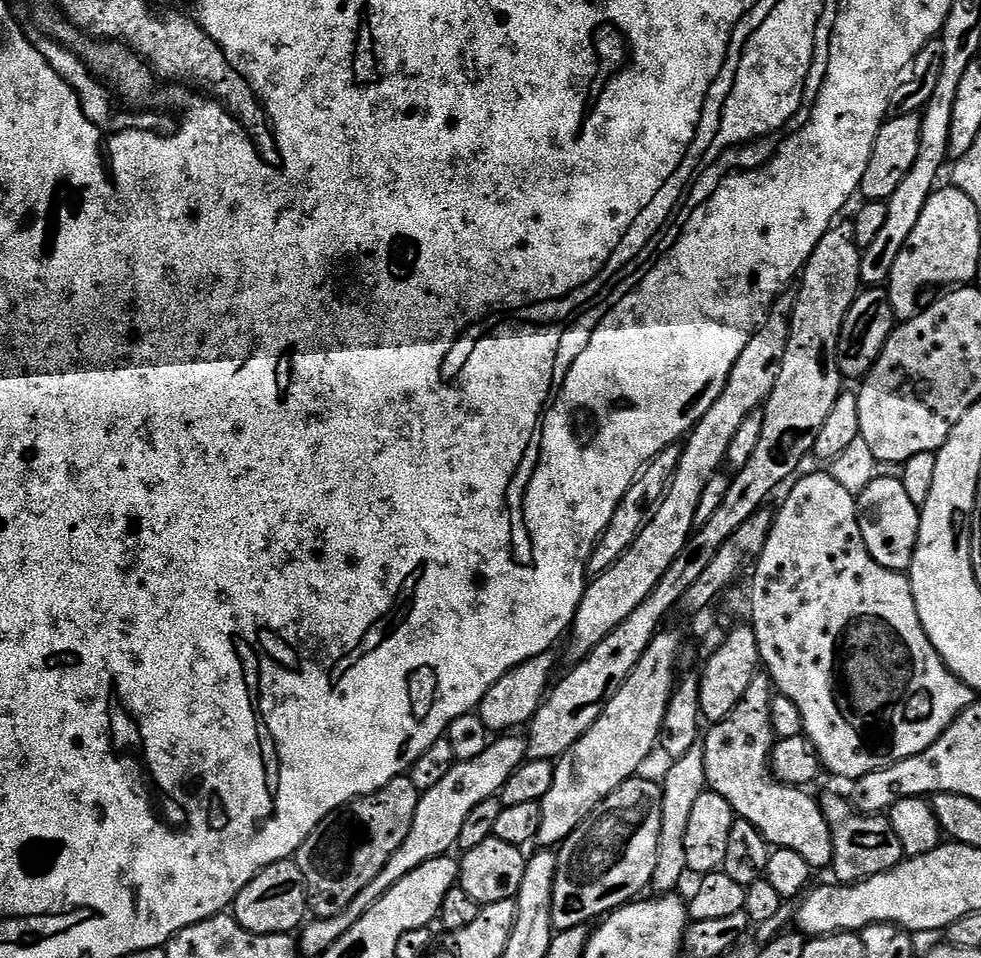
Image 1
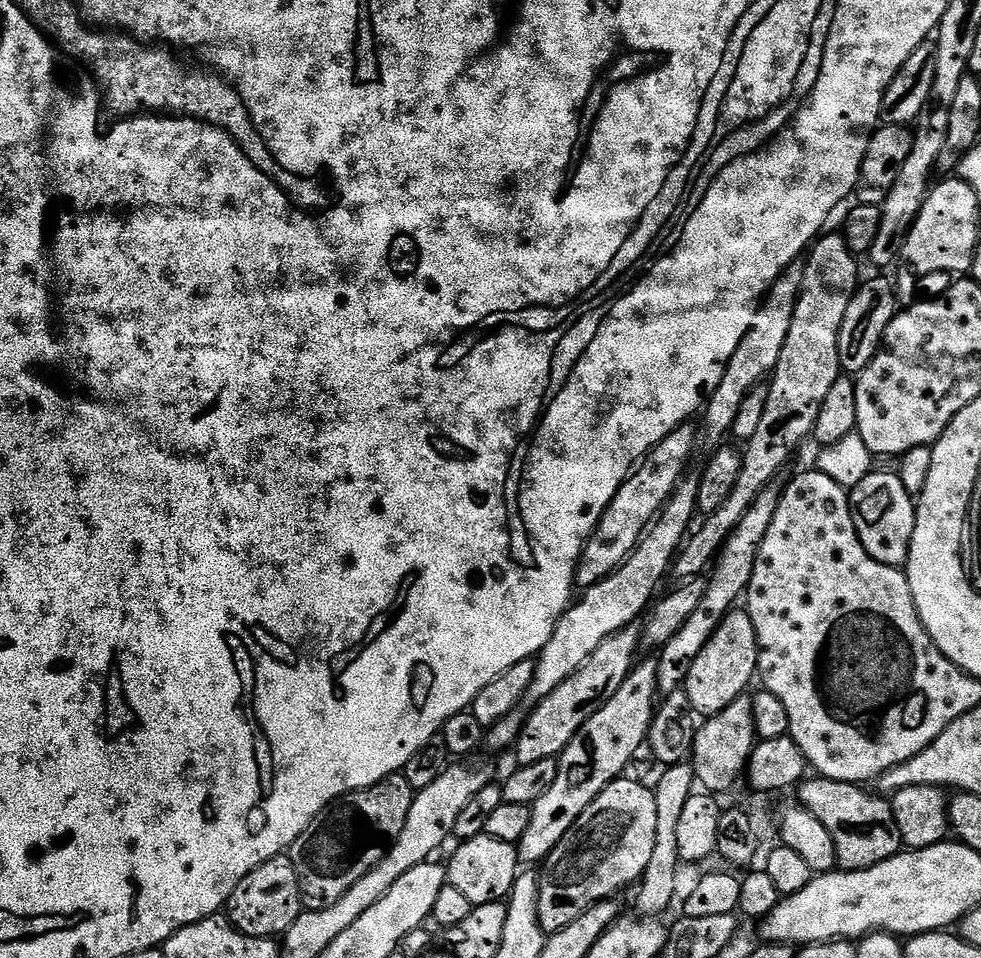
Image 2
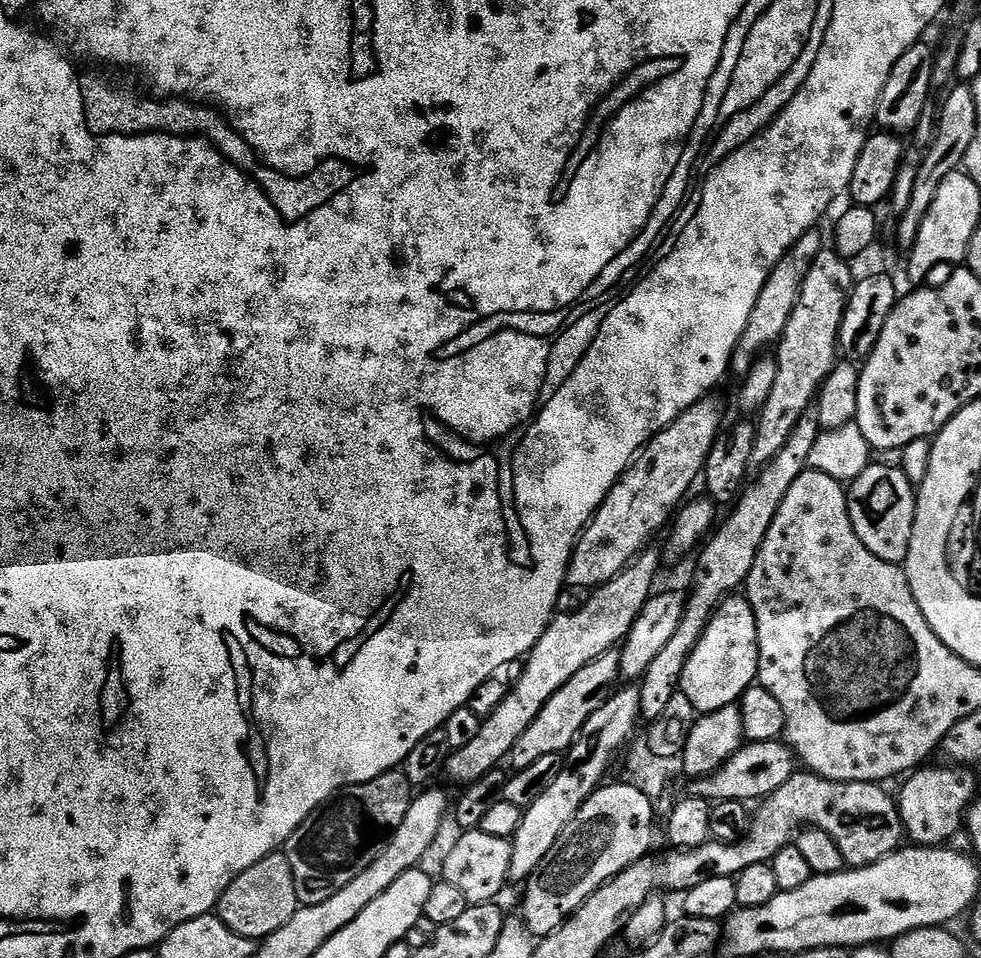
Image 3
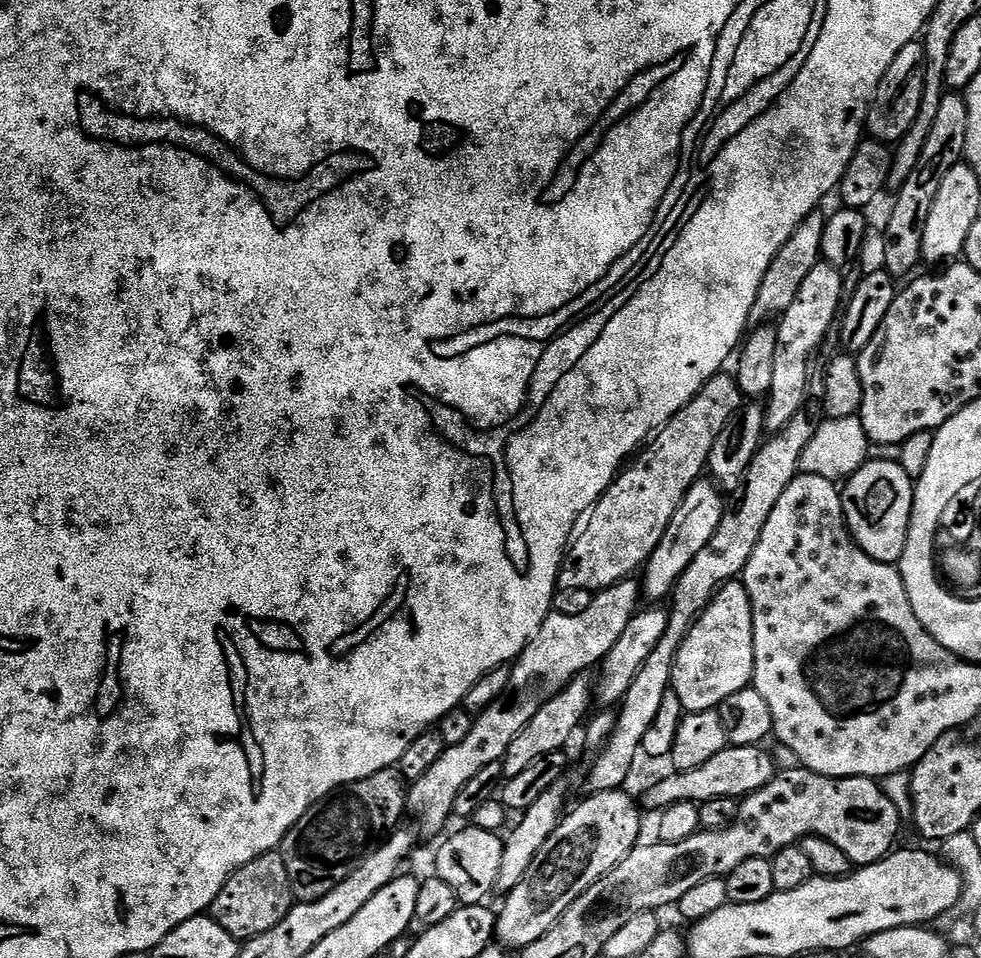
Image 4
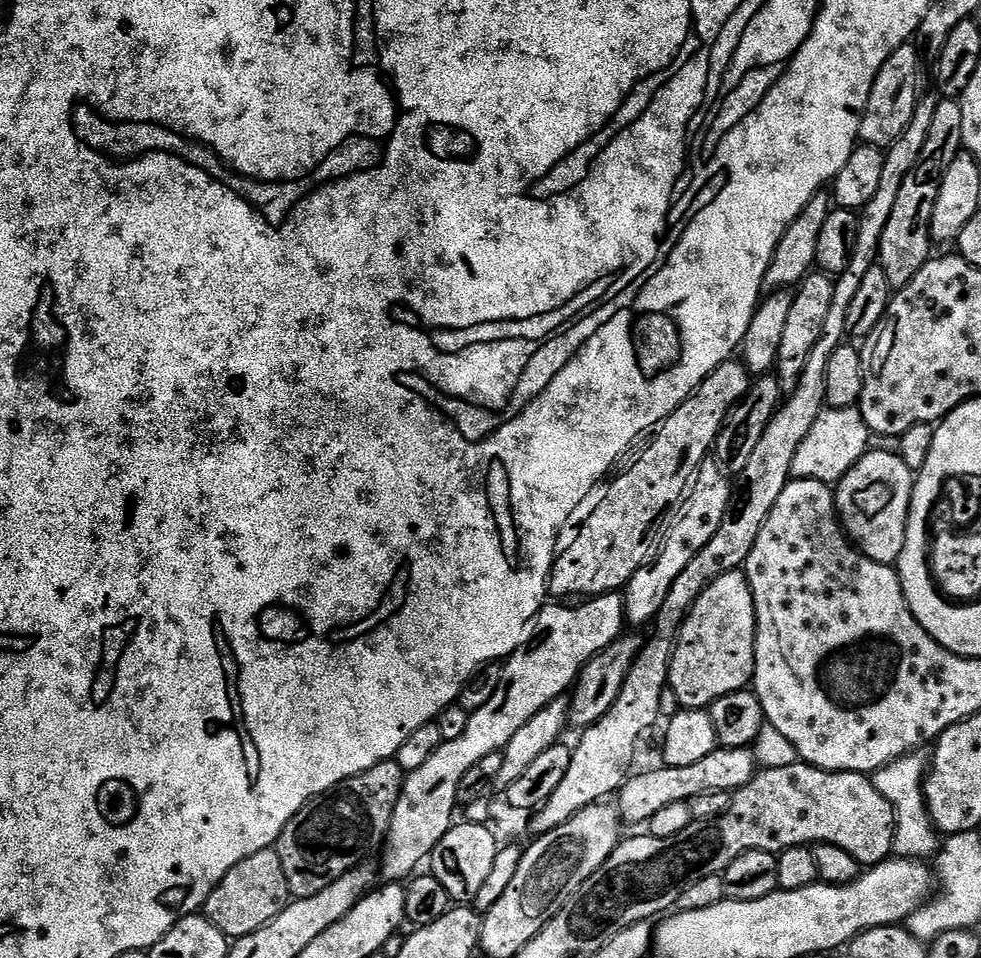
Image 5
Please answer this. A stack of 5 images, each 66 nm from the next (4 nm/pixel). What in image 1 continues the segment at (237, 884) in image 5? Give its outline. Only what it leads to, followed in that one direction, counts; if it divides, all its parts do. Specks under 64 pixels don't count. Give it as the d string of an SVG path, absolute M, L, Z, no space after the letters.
M295 859L279 860L262 870L236 895L230 909L231 915L248 932L259 936L292 934L305 923L308 907L308 891L304 888L302 870Z

